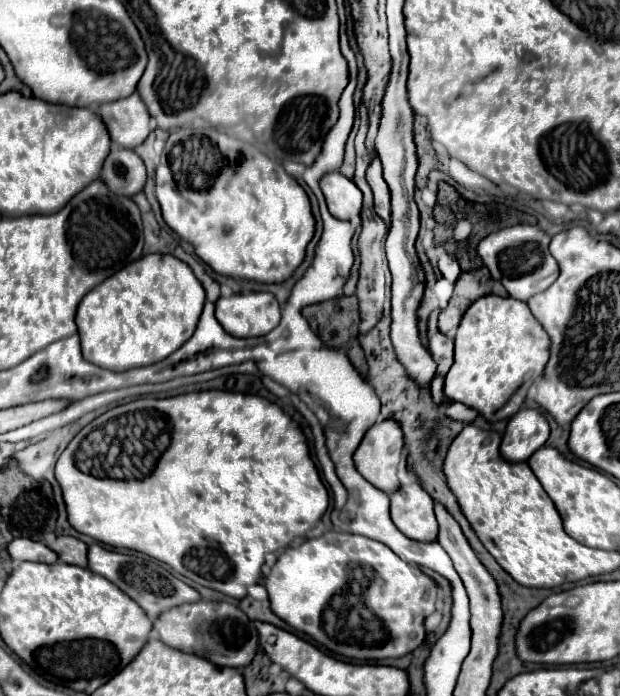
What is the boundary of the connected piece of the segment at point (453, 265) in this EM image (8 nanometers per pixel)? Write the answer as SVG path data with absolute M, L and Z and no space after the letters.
M446 252L440 254L440 258L438 258L438 268L440 268L442 276L444 276L446 280L450 280L450 282L456 282L456 278L460 276L460 266L458 266L456 258L450 256L450 254L446 254Z

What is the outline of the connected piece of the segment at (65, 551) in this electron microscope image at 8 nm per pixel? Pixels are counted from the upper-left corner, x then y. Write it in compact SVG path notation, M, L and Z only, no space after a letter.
M58 536L50 548L58 554L58 558L66 564L74 564L74 566L80 566L80 568L86 568L88 566L88 558L86 558L86 544L72 538L72 536Z

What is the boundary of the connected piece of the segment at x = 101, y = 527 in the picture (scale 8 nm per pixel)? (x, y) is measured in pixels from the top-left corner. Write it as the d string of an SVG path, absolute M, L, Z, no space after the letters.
M227 389L190 392L164 398L164 400L140 398L140 400L134 400L134 402L128 402L128 404L122 404L104 412L102 416L92 420L88 426L84 426L66 446L66 450L60 454L56 462L56 480L62 488L68 522L74 530L102 544L108 544L114 548L130 548L130 550L148 554L156 560L162 560L170 568L174 568L178 574L194 580L196 584L218 590L232 598L244 598L246 586L256 584L256 580L260 578L264 556L268 552L274 552L290 544L294 538L304 536L308 530L314 528L314 524L322 518L322 514L328 508L328 490L324 488L320 474L316 470L316 464L310 458L308 442L298 422L294 422L278 404L266 398L240 394L240 392Z

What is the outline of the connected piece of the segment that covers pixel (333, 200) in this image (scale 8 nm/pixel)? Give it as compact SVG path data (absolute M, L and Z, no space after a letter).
M334 172L322 178L322 194L326 198L330 214L340 220L350 220L362 210L362 192L344 174Z

